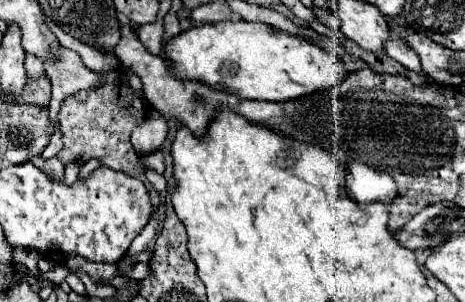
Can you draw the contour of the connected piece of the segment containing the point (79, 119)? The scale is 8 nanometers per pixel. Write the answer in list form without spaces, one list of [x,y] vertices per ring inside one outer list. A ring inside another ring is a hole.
[[[114,67],[100,75],[104,77],[102,85],[98,85],[94,89],[78,91],[60,103],[58,121],[60,121],[64,147],[60,149],[60,153],[56,157],[64,165],[68,165],[72,161],[86,163],[90,159],[98,159],[98,161],[102,161],[102,165],[106,165],[114,171],[122,171],[130,177],[140,179],[150,193],[152,208],[158,207],[161,204],[160,193],[144,177],[142,167],[138,167],[140,165],[138,153],[130,145],[132,129],[138,127],[140,123],[144,123],[144,119],[146,119],[148,101],[142,91],[134,91],[130,87],[128,71],[124,71],[122,67]]]

